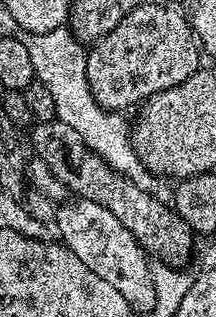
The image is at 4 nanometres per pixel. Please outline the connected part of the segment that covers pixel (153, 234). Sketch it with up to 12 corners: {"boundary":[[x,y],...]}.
{"boundary":[[56,119],[32,156],[70,194],[102,204],[158,262],[185,267],[195,237]]}

